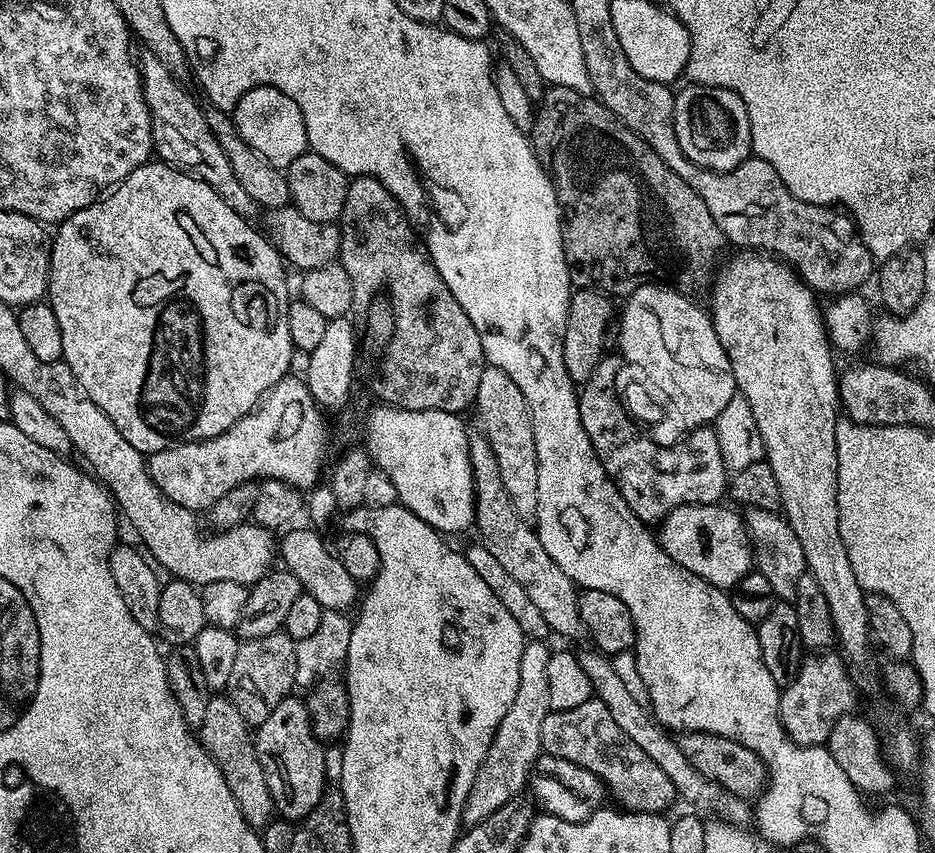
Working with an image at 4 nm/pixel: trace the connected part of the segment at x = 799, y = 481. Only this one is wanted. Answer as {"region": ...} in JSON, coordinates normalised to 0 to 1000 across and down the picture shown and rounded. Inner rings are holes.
{"region":[[[791,293],[773,306],[769,311],[768,318],[761,329],[759,348],[761,347],[761,361],[759,369],[761,381],[768,392],[768,401],[772,401],[772,410],[776,410],[776,420],[781,420],[781,429],[785,434],[787,454],[790,463],[798,467],[802,476],[802,485],[806,485],[806,495],[811,499],[811,509],[817,519],[817,538],[821,540],[824,551],[828,551],[828,562],[832,565],[832,574],[836,579],[834,590],[836,604],[842,610],[843,615],[853,626],[853,635],[858,635],[858,649],[862,649],[863,674],[875,682],[875,692],[879,692],[883,708],[887,710],[888,725],[891,727],[891,739],[893,741],[893,754],[896,763],[908,780],[924,778],[928,774],[928,763],[935,760],[935,747],[933,737],[928,735],[928,712],[924,705],[926,695],[922,687],[918,687],[918,678],[913,678],[913,664],[909,664],[909,649],[905,649],[905,640],[901,635],[901,621],[896,617],[896,523],[894,522],[894,499],[896,496],[896,479],[898,478],[898,457],[896,454],[896,435],[894,427],[890,423],[892,407],[886,396],[886,387],[882,380],[882,367],[879,365],[879,356],[876,356],[874,343],[870,342],[837,305],[825,299],[814,298],[807,293]]]}

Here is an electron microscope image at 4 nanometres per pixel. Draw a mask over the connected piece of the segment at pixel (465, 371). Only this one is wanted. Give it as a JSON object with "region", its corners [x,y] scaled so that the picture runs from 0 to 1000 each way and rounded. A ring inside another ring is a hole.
{"region":[[[399,206],[373,210],[370,242],[364,252],[361,266],[361,308],[368,313],[370,321],[374,321],[374,331],[379,335],[378,362],[393,362],[399,355],[397,352],[411,336],[415,336],[415,342],[419,346],[419,392],[413,400],[415,409],[411,413],[406,442],[402,445],[402,460],[411,468],[407,470],[412,475],[433,478],[440,483],[477,481],[496,485],[499,478],[504,479],[509,472],[511,447],[516,444],[516,434],[520,429],[516,396],[511,387],[507,387],[507,377],[503,377],[498,363],[490,359],[490,349],[481,345],[481,335],[473,331],[473,321],[468,321],[458,291],[449,280],[448,272],[436,259],[436,253],[421,232],[421,227],[417,227],[417,223]]]}

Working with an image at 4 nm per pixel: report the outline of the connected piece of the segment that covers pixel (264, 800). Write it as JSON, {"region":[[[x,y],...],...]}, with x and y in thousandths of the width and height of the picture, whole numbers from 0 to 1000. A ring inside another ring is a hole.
{"region":[[[231,814],[224,819],[220,842],[216,842],[216,846],[212,850],[212,862],[218,878],[229,889],[233,903],[237,903],[237,912],[242,912],[242,921],[246,921],[246,931],[250,931],[250,940],[255,940],[255,950],[259,950],[259,959],[263,959],[263,964],[270,971],[281,972],[293,952],[289,921],[284,921],[284,907],[280,907],[280,893],[276,893],[271,855],[261,845],[259,837],[255,837],[255,828],[250,828],[247,818],[240,814]]]}

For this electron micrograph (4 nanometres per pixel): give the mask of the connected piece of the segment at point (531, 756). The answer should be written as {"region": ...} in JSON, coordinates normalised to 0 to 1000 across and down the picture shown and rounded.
{"region":[[[569,748],[561,754],[558,762],[558,777],[554,780],[554,814],[550,814],[550,824],[547,825],[545,832],[541,832],[541,842],[537,842],[537,846],[533,851],[524,879],[511,903],[511,912],[507,912],[507,921],[503,926],[501,944],[496,946],[494,958],[497,967],[504,968],[524,959],[524,954],[528,954],[528,950],[541,945],[541,940],[553,937],[559,930],[556,927],[559,924],[561,927],[566,923],[569,900],[580,884],[580,846],[583,845],[584,837],[590,834],[584,781],[588,777],[591,761],[585,760],[582,754],[583,751],[578,748]]]}

